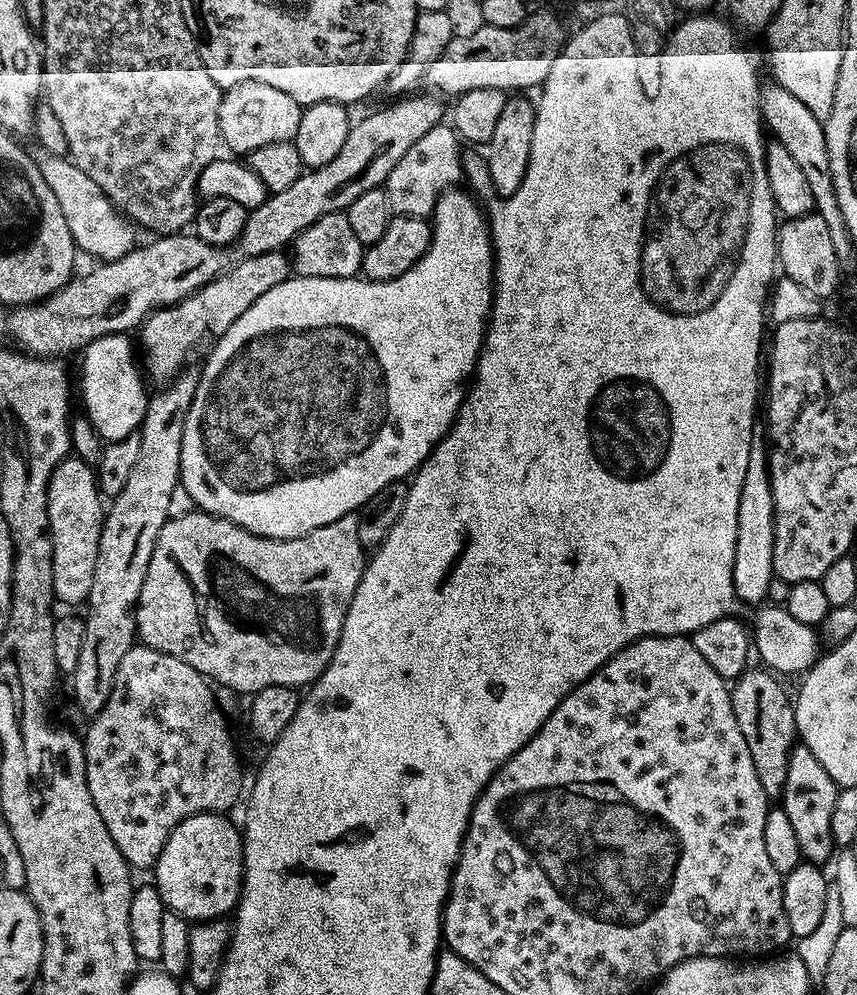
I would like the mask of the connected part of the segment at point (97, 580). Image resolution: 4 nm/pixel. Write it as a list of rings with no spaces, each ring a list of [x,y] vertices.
[[[192,367],[181,368],[167,386],[161,387],[164,388],[161,392],[153,391],[149,395],[146,414],[138,429],[142,438],[142,446],[138,450],[138,462],[134,462],[134,470],[130,470],[130,478],[126,478],[126,486],[122,486],[118,495],[111,497],[106,508],[102,534],[98,538],[98,562],[94,562],[94,586],[90,586],[90,594],[86,601],[88,616],[83,617],[82,651],[78,658],[78,666],[74,666],[70,674],[72,696],[88,718],[99,716],[102,706],[106,706],[106,698],[110,698],[110,690],[114,686],[114,674],[118,670],[118,662],[126,658],[126,654],[138,640],[136,603],[140,597],[142,582],[146,578],[146,570],[150,566],[150,558],[154,554],[154,546],[158,542],[158,534],[164,523],[170,519],[168,515],[170,494],[174,494],[174,490],[180,484],[184,423],[186,414],[194,402],[201,373],[199,367]]]

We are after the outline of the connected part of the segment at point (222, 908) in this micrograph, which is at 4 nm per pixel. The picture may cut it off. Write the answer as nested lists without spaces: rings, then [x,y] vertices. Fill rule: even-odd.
[[[203,812],[201,816],[186,818],[170,834],[154,869],[154,887],[160,891],[167,911],[176,912],[189,922],[218,920],[227,917],[240,903],[244,883],[244,842],[241,829],[237,825],[235,828],[228,818],[224,814]]]

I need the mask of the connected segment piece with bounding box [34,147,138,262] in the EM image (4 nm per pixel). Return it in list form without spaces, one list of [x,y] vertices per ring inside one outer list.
[[[37,147],[34,159],[46,186],[54,190],[54,198],[58,198],[58,207],[66,218],[66,226],[70,226],[70,234],[74,238],[77,249],[81,253],[89,252],[97,256],[97,261],[117,260],[132,248],[137,247],[137,229],[131,220],[118,211],[112,199],[108,197],[87,174],[82,174],[78,166],[68,156],[55,156]]]

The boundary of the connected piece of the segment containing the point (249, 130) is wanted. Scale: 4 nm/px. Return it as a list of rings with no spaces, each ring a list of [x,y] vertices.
[[[247,80],[227,89],[221,95],[218,106],[218,126],[225,149],[232,154],[247,154],[258,150],[258,146],[270,146],[270,142],[292,140],[298,130],[302,105],[294,102],[290,94],[282,94],[266,82]]]

